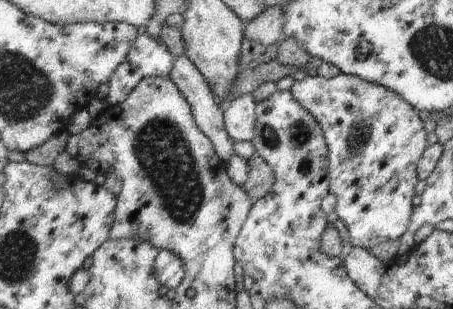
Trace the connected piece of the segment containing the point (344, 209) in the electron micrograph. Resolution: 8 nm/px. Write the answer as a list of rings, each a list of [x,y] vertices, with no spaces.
[[[341,73],[335,78],[327,78],[321,76],[321,74],[309,75],[307,74],[305,78],[294,82],[290,91],[293,93],[295,100],[299,101],[313,116],[315,120],[321,125],[323,132],[326,135],[326,141],[330,148],[330,193],[334,194],[337,198],[337,203],[335,205],[335,211],[338,218],[343,222],[344,226],[348,229],[349,242],[353,247],[361,247],[367,250],[371,248],[378,247],[379,244],[385,244],[386,242],[395,242],[399,240],[407,228],[409,228],[409,222],[411,222],[411,217],[414,215],[415,206],[413,206],[413,196],[415,196],[415,186],[419,184],[419,176],[417,176],[417,164],[427,148],[427,132],[423,128],[424,122],[419,118],[419,111],[414,105],[409,104],[399,93],[393,92],[393,90],[381,85],[373,84],[373,82],[367,82],[363,80],[361,76],[355,76],[351,74]]]

